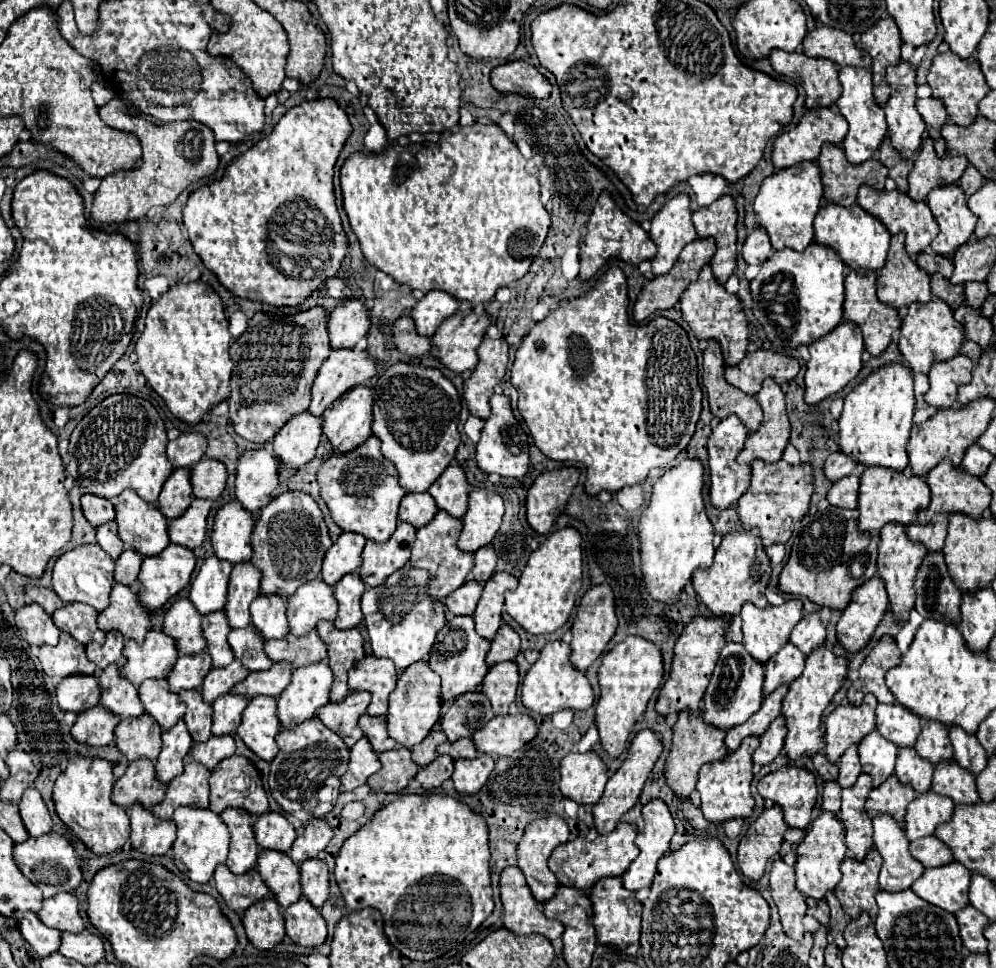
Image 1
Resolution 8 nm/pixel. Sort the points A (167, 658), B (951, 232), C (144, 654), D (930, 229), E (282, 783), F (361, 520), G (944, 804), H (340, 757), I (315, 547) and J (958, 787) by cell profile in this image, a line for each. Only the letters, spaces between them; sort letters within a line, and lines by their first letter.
A C
B
D
E H
F
G
I
J

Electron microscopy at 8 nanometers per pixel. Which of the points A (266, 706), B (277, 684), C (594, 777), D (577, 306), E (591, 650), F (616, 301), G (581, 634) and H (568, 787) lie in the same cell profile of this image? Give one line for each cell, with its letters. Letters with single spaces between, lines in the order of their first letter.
A
B
C H
D F
E G

